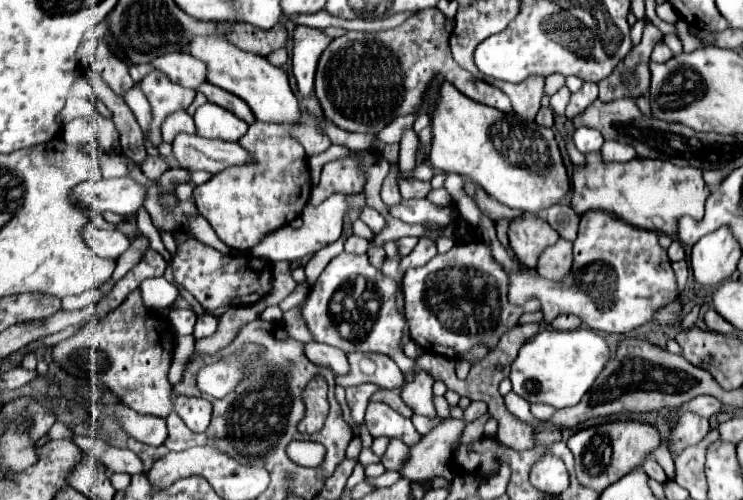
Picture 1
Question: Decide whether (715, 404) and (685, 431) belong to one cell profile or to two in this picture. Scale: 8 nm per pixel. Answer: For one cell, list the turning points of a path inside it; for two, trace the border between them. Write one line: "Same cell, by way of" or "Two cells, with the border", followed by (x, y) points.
Two cells, with the border (680, 413), (692, 411), (708, 419)

